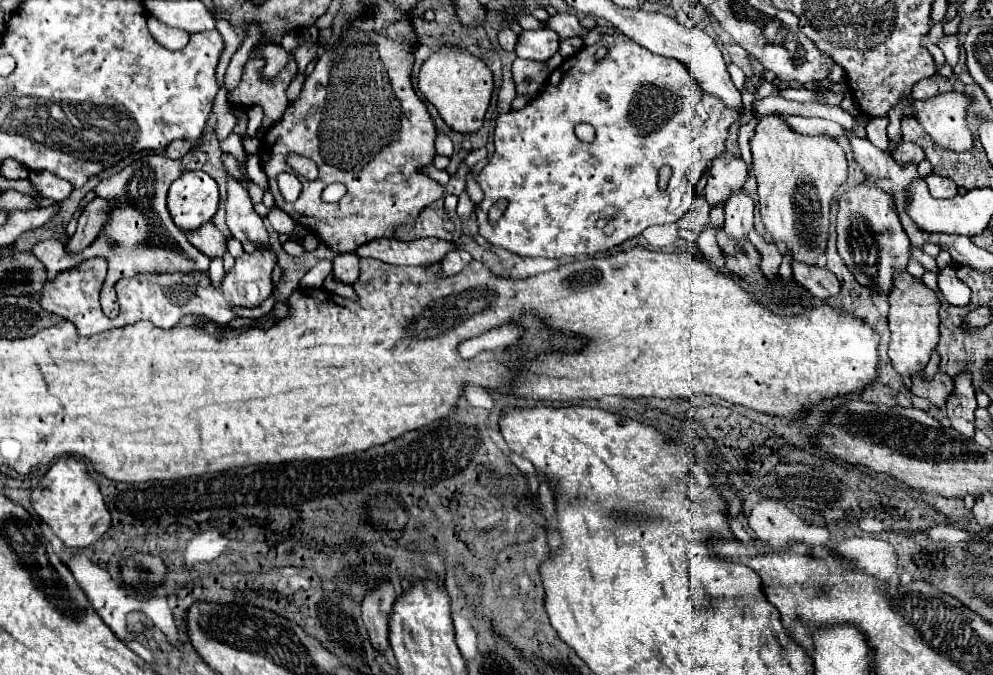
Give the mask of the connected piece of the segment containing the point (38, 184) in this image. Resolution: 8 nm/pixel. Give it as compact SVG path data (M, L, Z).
M30 171L28 179L38 195L48 197L52 201L62 201L72 191L72 185L68 181L56 177L54 173L48 173L48 171Z

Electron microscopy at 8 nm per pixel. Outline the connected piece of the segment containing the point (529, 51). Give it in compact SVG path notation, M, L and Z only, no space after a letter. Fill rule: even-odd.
M552 29L540 31L522 31L516 45L516 55L520 59L532 61L548 61L554 53L558 53L558 33Z

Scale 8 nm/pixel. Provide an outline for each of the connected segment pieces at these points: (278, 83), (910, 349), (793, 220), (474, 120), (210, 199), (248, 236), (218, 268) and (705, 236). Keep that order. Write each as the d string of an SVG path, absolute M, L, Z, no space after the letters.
M250 55L250 61L244 65L242 81L238 89L234 89L228 95L228 101L232 105L240 107L250 107L250 105L260 105L264 109L264 121L262 127L270 129L274 123L280 121L288 107L286 99L286 89L290 81L296 75L296 63L294 59L288 63L288 69L284 69L274 81L258 81L258 69L262 69L264 61L258 61L256 55Z
M906 273L906 277L898 277L898 281L894 281L894 289L892 289L888 301L890 301L888 325L890 325L890 333L892 333L888 355L890 355L892 367L896 369L898 375L922 373L930 361L932 347L938 343L940 301L934 291L924 287L924 283L916 281L910 273Z
M768 115L758 121L754 137L750 139L752 149L752 173L758 181L758 203L760 215L766 231L778 239L778 245L792 257L792 263L800 261L806 265L826 267L826 245L828 245L828 227L830 227L830 205L836 193L846 183L846 157L844 151L832 137L816 135L806 137L794 133L778 115Z
M438 49L422 65L418 89L438 109L440 117L456 133L476 133L484 123L484 113L492 95L492 71L470 53L458 49Z
M184 171L168 191L168 211L184 233L212 221L220 203L216 181L204 171Z
M228 177L228 203L226 203L226 225L232 237L236 237L246 253L268 249L268 231L262 217L254 211L254 203L248 191L232 177Z
M215 257L214 259L211 259L208 272L212 285L215 288L219 288L225 275L223 261L221 260L221 258Z
M706 227L706 229L700 233L700 237L698 237L698 249L702 251L704 259L706 259L710 265L714 265L714 267L718 267L718 269L724 269L726 257L724 257L722 249L720 249L718 243L716 243L716 231L712 231L710 227Z

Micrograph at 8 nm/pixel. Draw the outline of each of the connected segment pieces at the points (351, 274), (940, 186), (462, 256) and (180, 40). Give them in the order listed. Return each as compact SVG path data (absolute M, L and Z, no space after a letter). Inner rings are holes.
M340 253L332 261L332 277L340 283L354 285L360 277L360 257L356 253Z
M928 175L924 181L928 183L928 189L930 189L932 197L950 199L950 197L958 195L958 187L952 179L946 179L946 177L940 177L940 175Z
M454 249L454 251L450 251L450 253L440 261L440 265L442 265L444 275L456 275L456 273L460 273L470 261L472 261L472 255L470 255L470 253L464 253L462 249Z
M148 15L148 27L150 27L150 33L168 49L182 49L190 37L182 29L174 29L170 25L164 25L162 21L156 21L154 15Z

